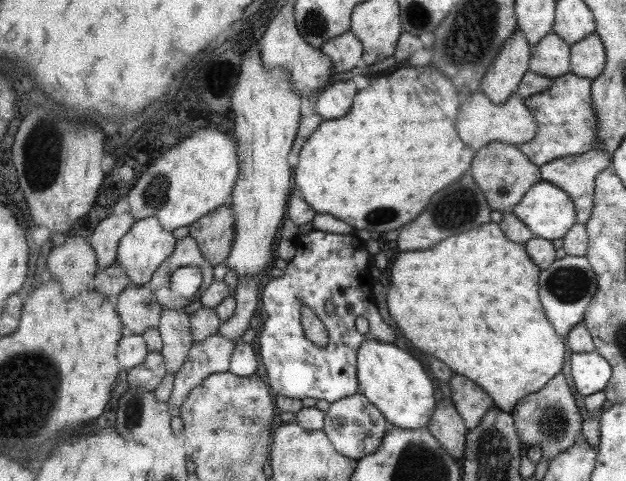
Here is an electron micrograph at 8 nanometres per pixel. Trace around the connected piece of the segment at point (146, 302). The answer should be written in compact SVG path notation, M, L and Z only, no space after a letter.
M129 284L115 301L125 326L125 337L158 328L162 306L152 289L145 285Z

